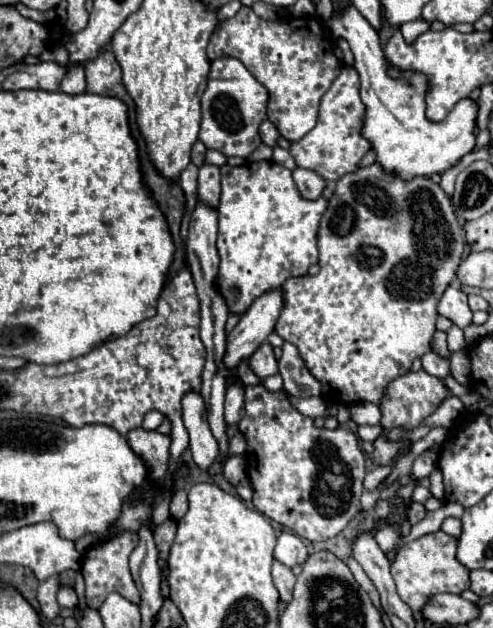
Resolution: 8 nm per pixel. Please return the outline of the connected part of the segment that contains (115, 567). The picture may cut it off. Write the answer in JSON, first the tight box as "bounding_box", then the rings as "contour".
{"bounding_box":[81,531,141,609],"contour":[[[123,531],[115,537],[111,537],[109,541],[103,541],[95,547],[91,547],[85,555],[83,555],[83,567],[81,567],[81,573],[85,577],[85,601],[89,607],[93,609],[99,609],[101,603],[105,601],[105,597],[113,591],[121,593],[127,601],[131,603],[139,603],[141,597],[139,597],[139,591],[131,579],[131,573],[129,573],[129,567],[127,567],[127,559],[131,555],[131,551],[137,547],[139,543],[139,535],[135,531]]]}

